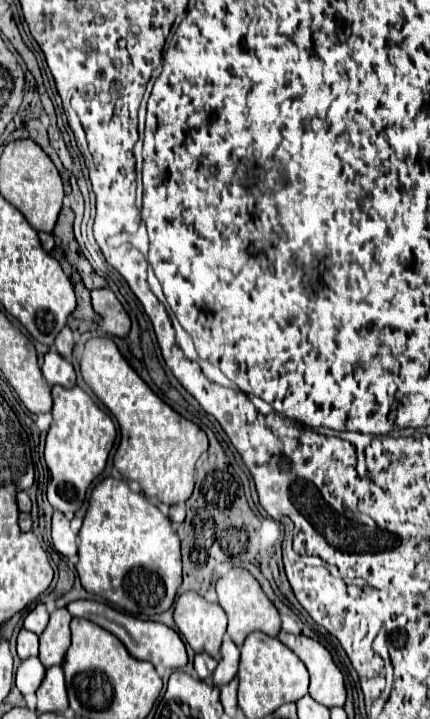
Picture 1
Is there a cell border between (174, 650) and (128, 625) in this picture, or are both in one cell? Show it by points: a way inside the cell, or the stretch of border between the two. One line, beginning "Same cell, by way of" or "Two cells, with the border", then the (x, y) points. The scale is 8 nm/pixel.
Same cell, by way of (149, 641)

